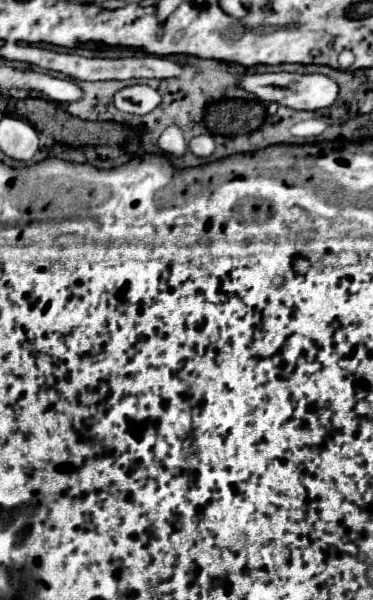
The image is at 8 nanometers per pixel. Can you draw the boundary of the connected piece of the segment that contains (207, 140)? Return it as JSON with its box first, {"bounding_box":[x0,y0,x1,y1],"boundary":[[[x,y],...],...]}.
{"bounding_box":[194,135,214,157],"boundary":[[[210,135],[194,137],[194,155],[196,157],[210,157],[214,153],[214,139]]]}

